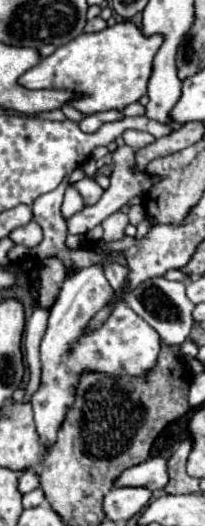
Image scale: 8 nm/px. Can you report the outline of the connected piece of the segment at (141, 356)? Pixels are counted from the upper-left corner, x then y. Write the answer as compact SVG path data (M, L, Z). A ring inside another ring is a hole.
M110 252L104 262L66 276L60 294L50 308L48 328L40 344L40 386L32 394L32 408L42 454L46 454L54 446L58 430L74 404L82 374L98 372L112 376L146 376L156 366L160 354L158 332L150 324L146 324L122 298L116 298L114 288L104 276L104 266L112 262L126 266L122 252ZM106 306L112 306L108 320L100 328L88 330L88 322Z

